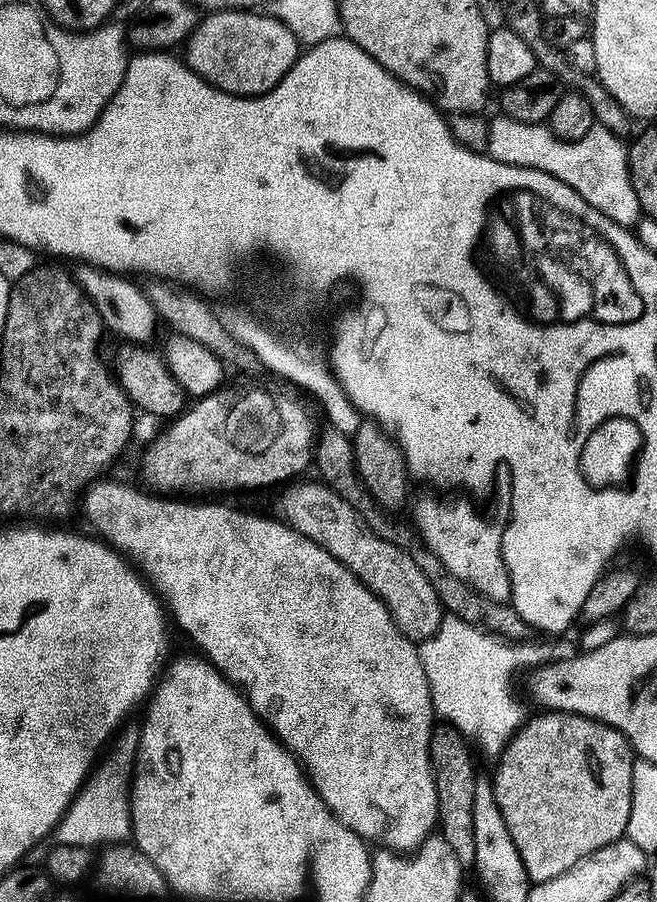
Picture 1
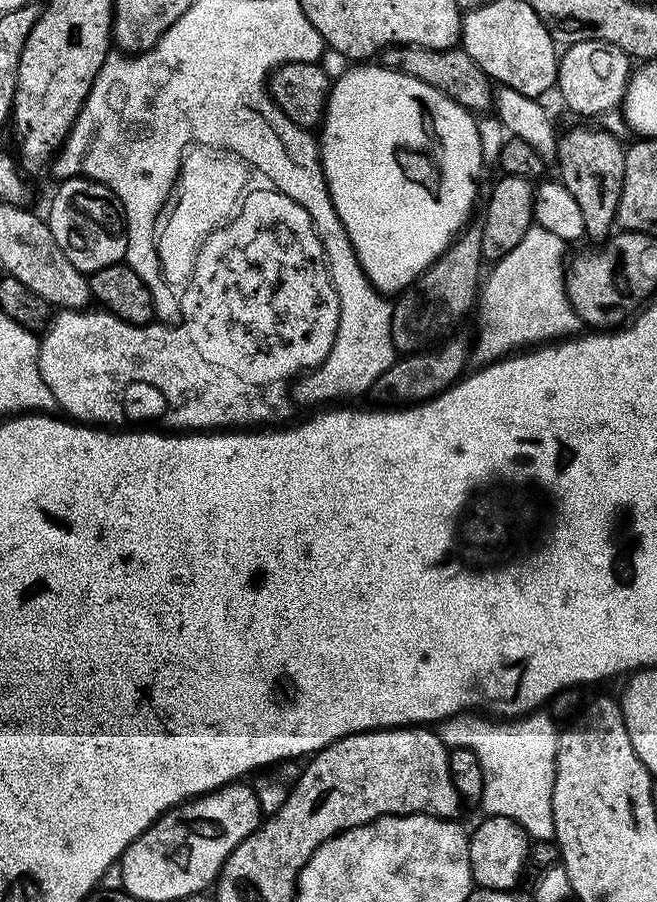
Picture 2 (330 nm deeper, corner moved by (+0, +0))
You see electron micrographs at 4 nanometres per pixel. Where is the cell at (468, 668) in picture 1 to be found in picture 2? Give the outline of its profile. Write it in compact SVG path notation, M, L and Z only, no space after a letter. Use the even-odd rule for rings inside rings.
M537 710L519 718L489 718L484 714L450 716L438 728L440 741L449 749L469 748L482 762L484 789L479 807L489 816L505 816L518 822L533 841L554 837L554 778L560 732L556 724Z

